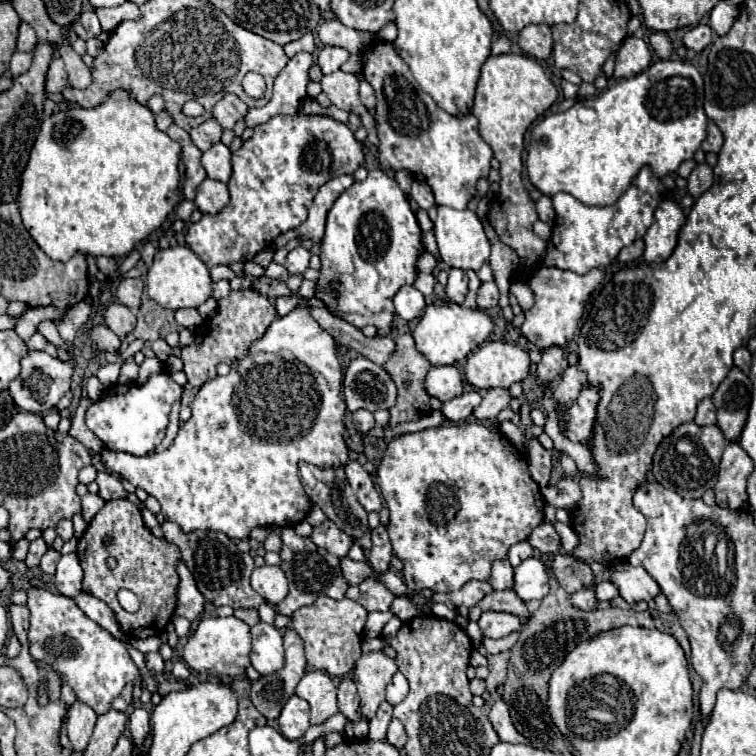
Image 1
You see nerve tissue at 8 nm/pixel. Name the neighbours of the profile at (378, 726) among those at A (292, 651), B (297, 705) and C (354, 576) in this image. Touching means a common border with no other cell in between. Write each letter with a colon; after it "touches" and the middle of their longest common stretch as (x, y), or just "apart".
A: apart
B: apart
C: apart

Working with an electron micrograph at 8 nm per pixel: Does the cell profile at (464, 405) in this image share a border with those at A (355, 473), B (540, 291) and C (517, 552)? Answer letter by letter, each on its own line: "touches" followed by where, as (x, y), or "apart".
A: apart
B: apart
C: apart

